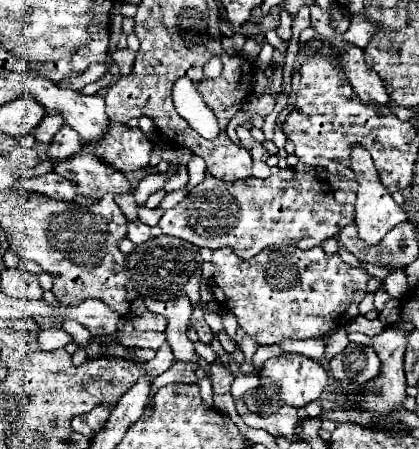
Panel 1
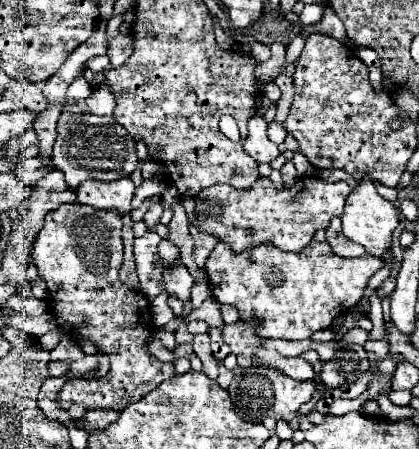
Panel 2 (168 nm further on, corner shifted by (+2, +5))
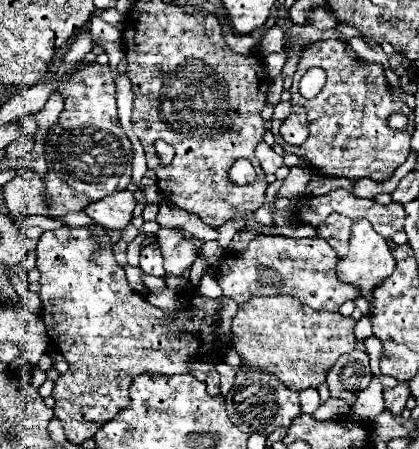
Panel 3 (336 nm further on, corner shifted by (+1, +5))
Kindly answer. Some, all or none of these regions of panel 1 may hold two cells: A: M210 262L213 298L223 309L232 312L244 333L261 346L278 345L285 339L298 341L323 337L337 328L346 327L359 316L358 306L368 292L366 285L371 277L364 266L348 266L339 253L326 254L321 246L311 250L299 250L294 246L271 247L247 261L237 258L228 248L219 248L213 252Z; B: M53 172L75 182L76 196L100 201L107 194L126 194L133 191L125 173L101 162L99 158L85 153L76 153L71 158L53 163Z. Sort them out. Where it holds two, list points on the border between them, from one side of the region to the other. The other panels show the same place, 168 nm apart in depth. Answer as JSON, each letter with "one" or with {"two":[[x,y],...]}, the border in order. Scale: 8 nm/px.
{"A":"one","B":"one"}

